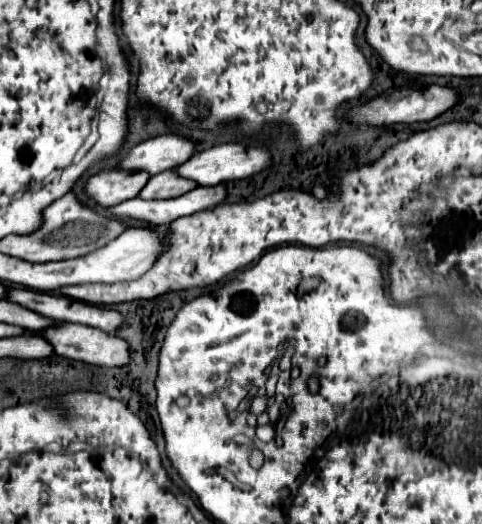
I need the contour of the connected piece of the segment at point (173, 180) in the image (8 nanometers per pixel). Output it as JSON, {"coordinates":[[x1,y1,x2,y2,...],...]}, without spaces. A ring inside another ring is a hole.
{"coordinates":[[175,170,161,172,157,176,151,176,147,186,141,190,139,198,143,200,165,200,165,198,177,198,183,196,185,192,197,188,199,184,175,174]]}

